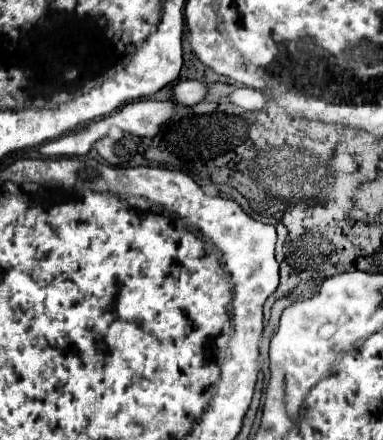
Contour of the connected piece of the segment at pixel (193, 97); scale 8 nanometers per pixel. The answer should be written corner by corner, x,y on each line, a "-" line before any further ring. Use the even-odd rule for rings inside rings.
187,80
187,82
179,82
173,88
173,100
177,104
185,104
185,106
193,106
197,102
201,102
207,94
207,86
203,82
197,80

